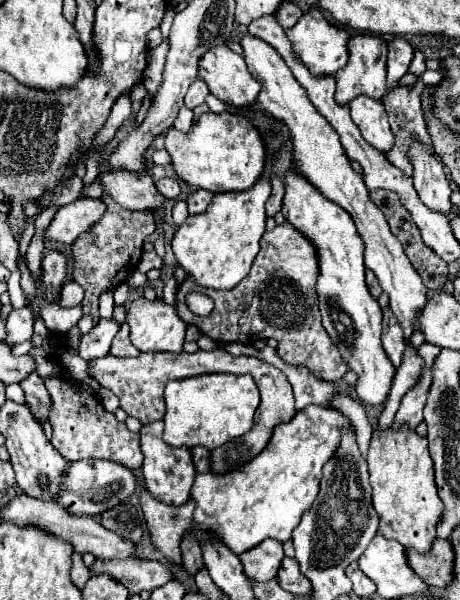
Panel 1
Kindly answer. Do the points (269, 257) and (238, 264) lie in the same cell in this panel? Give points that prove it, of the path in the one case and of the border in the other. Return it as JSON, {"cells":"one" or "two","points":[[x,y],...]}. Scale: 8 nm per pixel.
{"cells":"two","points":[[207,288],[223,292],[230,291],[237,285],[240,285],[241,281],[247,275],[250,275],[253,261],[260,253],[261,237],[266,231]]}

